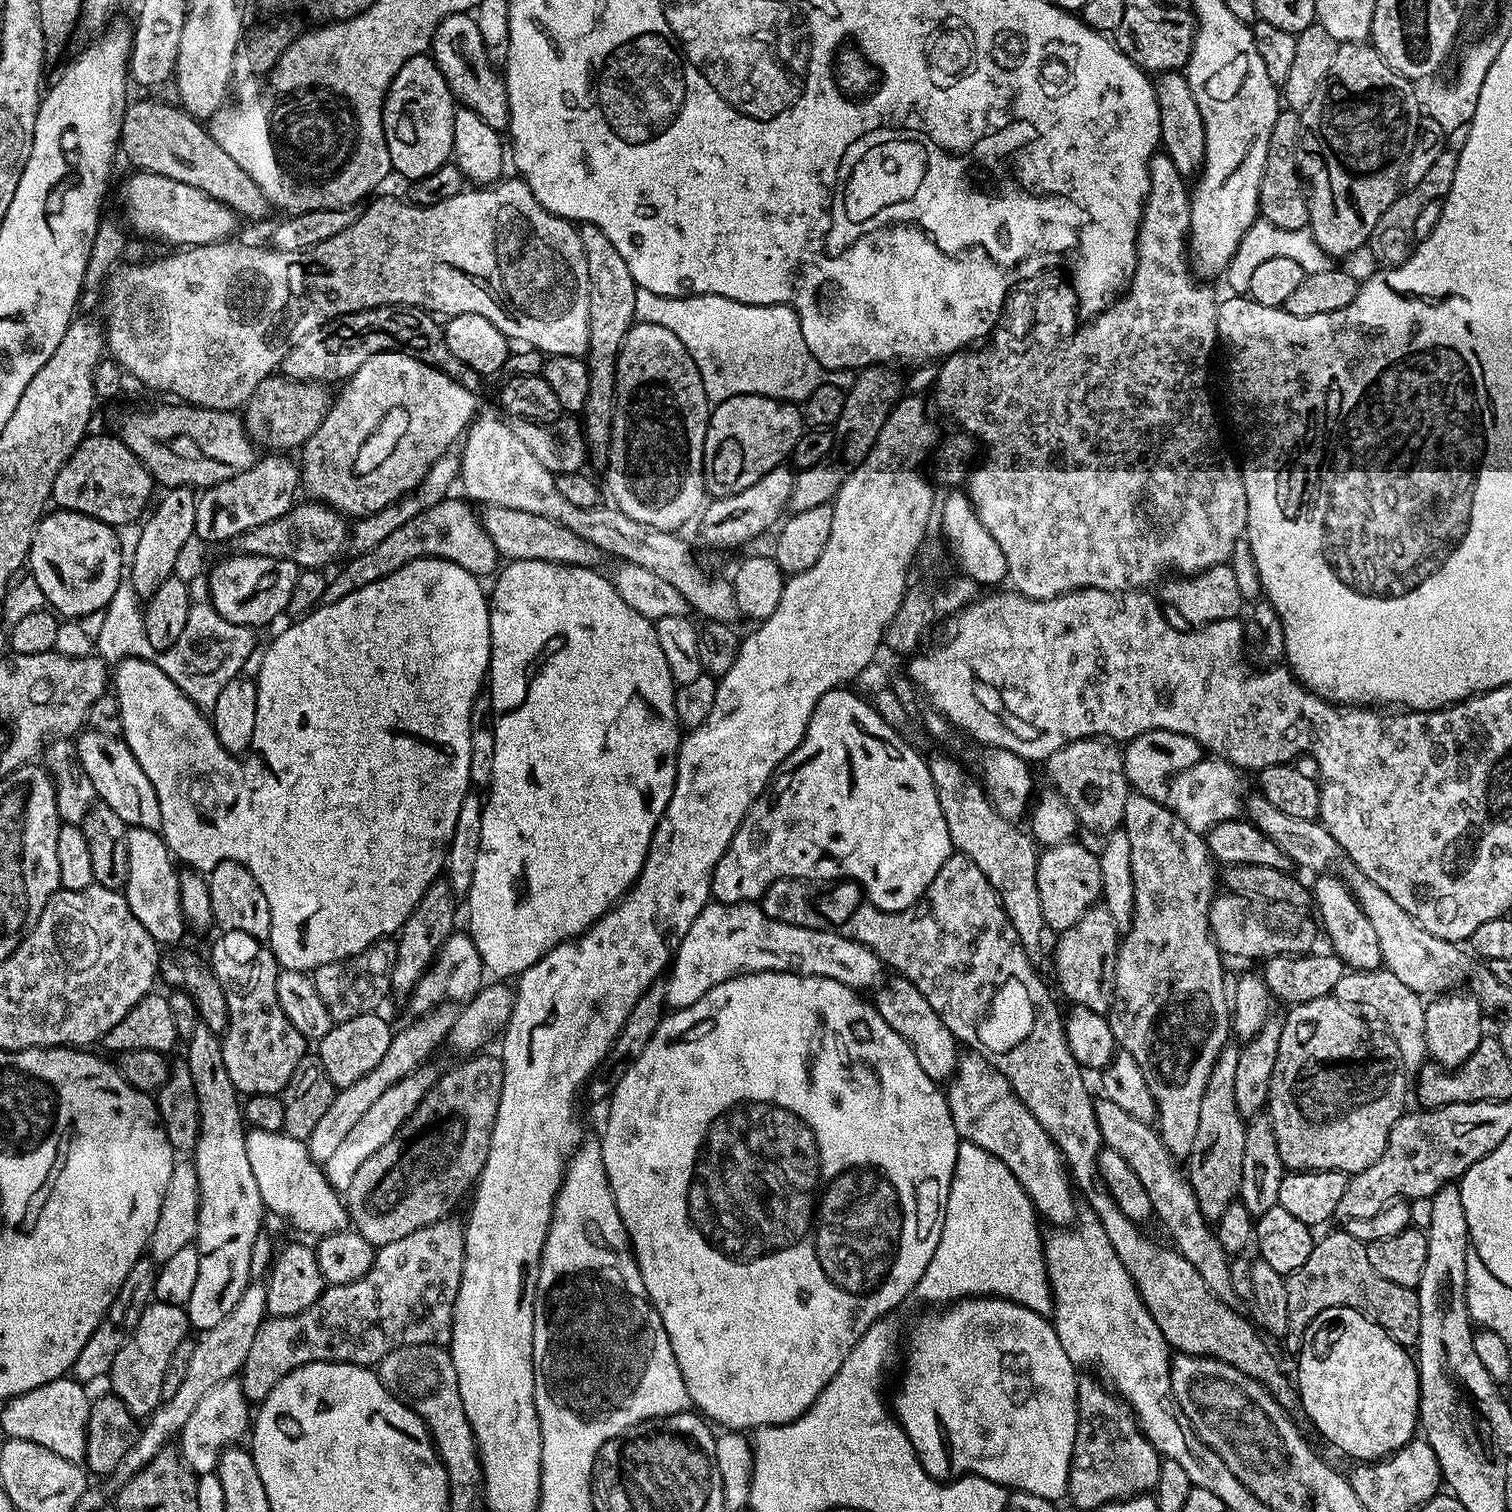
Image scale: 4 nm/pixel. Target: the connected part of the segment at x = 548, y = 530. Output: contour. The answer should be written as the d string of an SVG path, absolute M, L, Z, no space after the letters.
M487 506L479 513L479 517L486 534L490 534L490 542L494 542L497 557L505 561L537 560L590 568L599 565L602 559L598 546L586 542L586 538L578 538L574 530L550 522L540 514L526 514L526 510L510 510L506 506Z

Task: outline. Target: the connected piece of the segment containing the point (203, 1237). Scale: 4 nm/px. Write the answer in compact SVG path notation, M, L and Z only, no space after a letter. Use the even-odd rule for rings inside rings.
M197 1023L194 1034L186 1038L188 1044L188 1069L190 1078L194 1078L194 1094L198 1094L198 1118L200 1133L196 1143L196 1151L191 1153L192 1165L198 1174L198 1190L200 1205L198 1206L198 1226L194 1247L198 1250L198 1279L194 1282L194 1290L186 1305L188 1322L197 1333L210 1331L234 1306L238 1306L238 1298L247 1290L252 1276L250 1274L251 1250L254 1240L265 1227L266 1209L262 1202L262 1194L258 1194L258 1181L250 1170L250 1158L246 1158L246 1121L242 1111L242 1100L238 1095L234 1082L230 1082L230 1074L226 1074L226 1062L222 1062L221 1037L211 1032L204 1024Z

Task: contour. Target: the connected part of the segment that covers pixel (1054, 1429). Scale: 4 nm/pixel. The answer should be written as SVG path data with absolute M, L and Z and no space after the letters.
M974 1296L971 1298L961 1298L947 1306L941 1307L939 1310L932 1310L925 1320L920 1320L908 1332L908 1365L904 1368L904 1377L900 1380L900 1389L896 1392L896 1397L891 1397L890 1408L894 1413L896 1421L902 1426L902 1430L908 1435L908 1441L914 1446L917 1458L922 1462L922 1466L926 1470L926 1474L930 1478L941 1482L950 1480L958 1480L962 1476L981 1476L990 1482L1000 1484L1003 1488L1015 1490L1018 1492L1029 1492L1030 1494L1042 1494L1042 1498L1053 1502L1059 1501L1059 1496L1063 1497L1068 1490L1068 1475L1070 1474L1070 1462L1072 1461L1072 1451L1074 1450L1074 1438L1076 1437L1076 1427L1078 1426L1078 1410L1076 1409L1076 1385L1078 1383L1077 1365L1070 1362L1070 1358L1066 1358L1066 1350L1062 1350L1062 1342L1058 1342L1058 1334L1053 1328L1051 1319L1048 1316L1039 1316L1034 1310L1030 1310L1026 1306L1022 1306L1013 1300L1004 1300L1000 1296Z

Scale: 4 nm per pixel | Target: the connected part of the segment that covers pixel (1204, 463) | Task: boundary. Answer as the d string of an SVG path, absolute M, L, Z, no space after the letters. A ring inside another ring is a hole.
M1166 155L1153 156L1150 165L1150 190L1136 235L1134 274L1119 301L1120 308L1109 307L1099 313L1100 324L1092 328L1092 332L1096 332L1096 336L1092 336L1092 356L1080 356L1080 360L1076 360L1076 356L1068 356L1068 376L1052 380L1052 408L1040 408L1040 412L1036 412L1036 408L1032 408L1032 412L992 412L992 420L988 420L988 416L976 416L976 408L972 408L972 400L980 400L980 396L976 396L976 384L972 384L972 388L964 384L964 388L960 388L960 396L952 400L952 404L956 404L956 412L960 412L960 418L955 423L973 437L984 436L984 444L988 447L988 457L985 458L984 465L982 460L982 463L973 467L968 474L966 495L971 500L982 526L990 530L990 538L998 542L998 547L1006 558L1007 583L1024 596L1035 600L1049 600L1073 592L1076 588L1097 588L1113 594L1120 594L1125 590L1144 590L1149 587L1147 584L1155 585L1161 577L1173 570L1180 574L1195 574L1204 572L1215 564L1228 562L1235 543L1245 535L1248 527L1248 507L1244 474L1237 457L1235 460L1228 453L1228 448L1220 437L1216 412L1208 401L1208 359L1211 358L1212 351L1217 351L1218 348L1218 296L1204 285L1207 283L1197 279L1190 267L1188 234L1191 201L1189 181L1182 174L1178 174L1178 166L1174 166L1174 162Z

